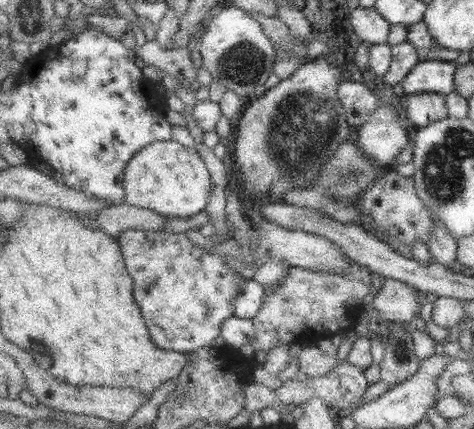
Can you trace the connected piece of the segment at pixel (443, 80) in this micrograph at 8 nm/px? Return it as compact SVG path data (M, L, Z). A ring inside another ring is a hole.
M421 61L401 85L408 95L434 92L448 96L455 91L456 71L454 62Z

